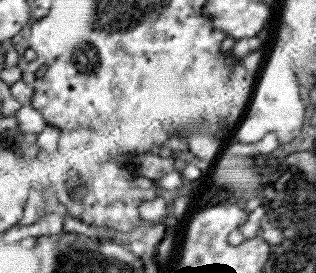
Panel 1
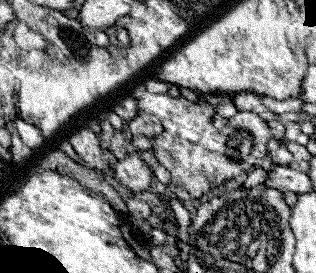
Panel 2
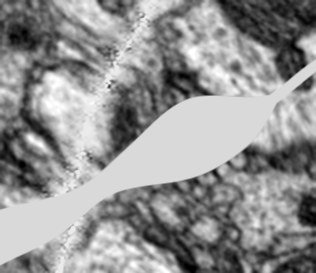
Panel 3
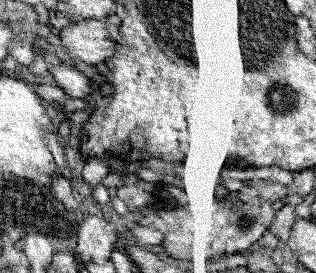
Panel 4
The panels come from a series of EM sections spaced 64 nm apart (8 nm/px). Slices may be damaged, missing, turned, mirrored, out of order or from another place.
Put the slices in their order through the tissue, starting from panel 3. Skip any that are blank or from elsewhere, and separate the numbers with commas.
3, 2, 1, 4

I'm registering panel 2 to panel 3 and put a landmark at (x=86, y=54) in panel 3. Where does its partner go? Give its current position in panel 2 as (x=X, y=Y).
(x=48, y=38)

